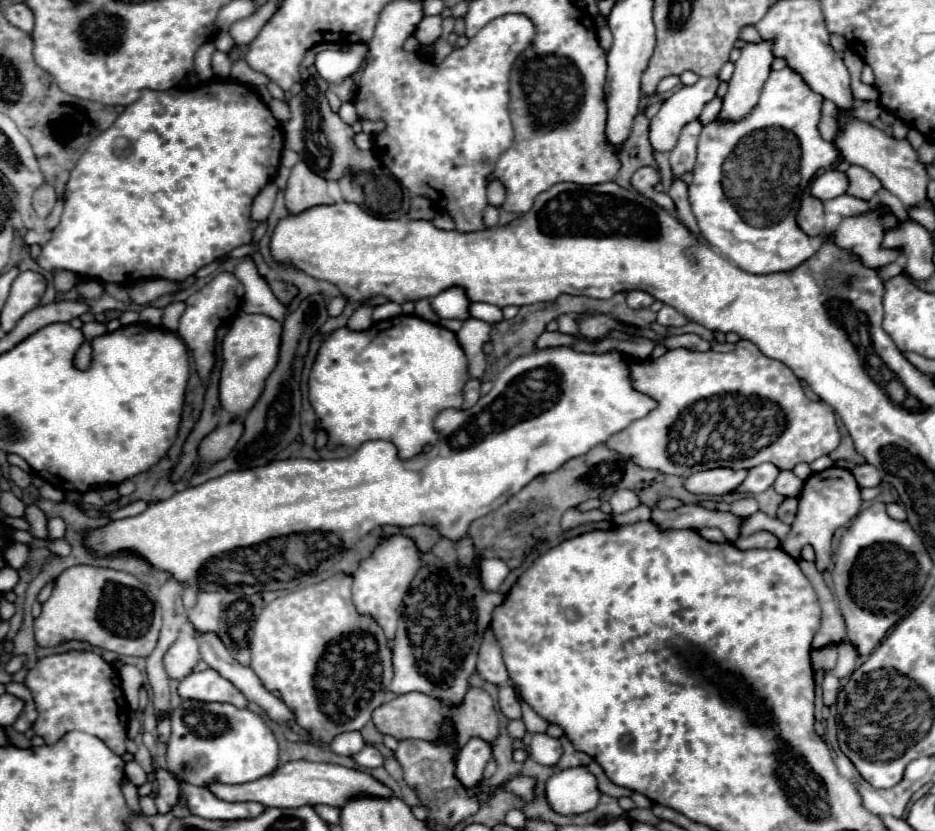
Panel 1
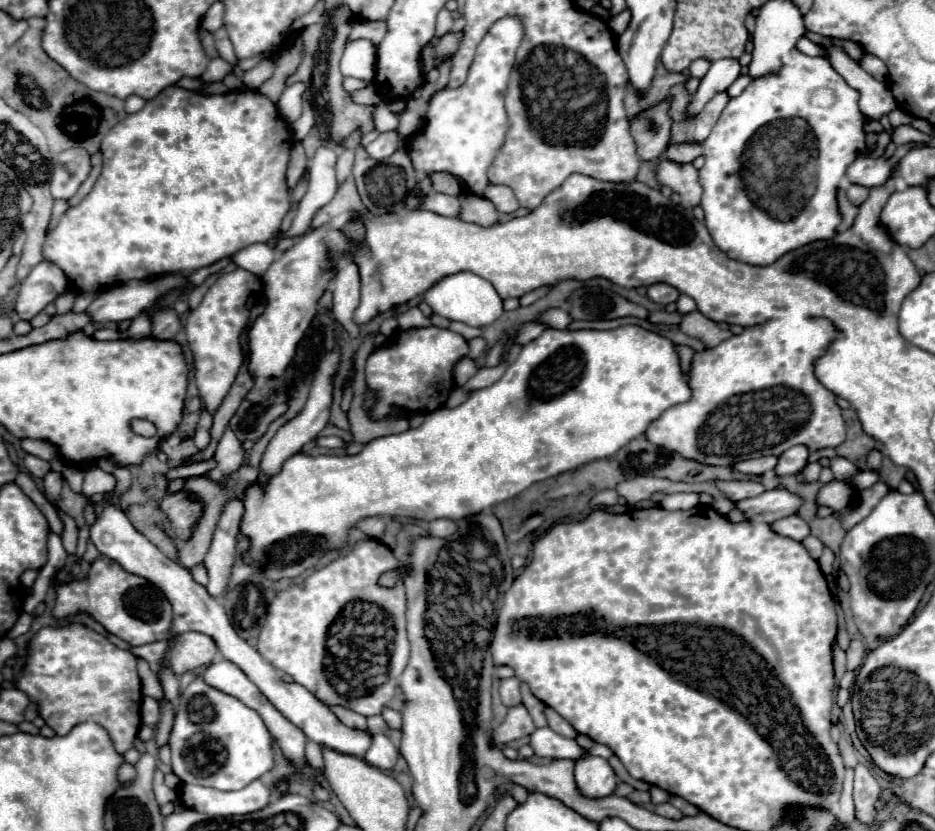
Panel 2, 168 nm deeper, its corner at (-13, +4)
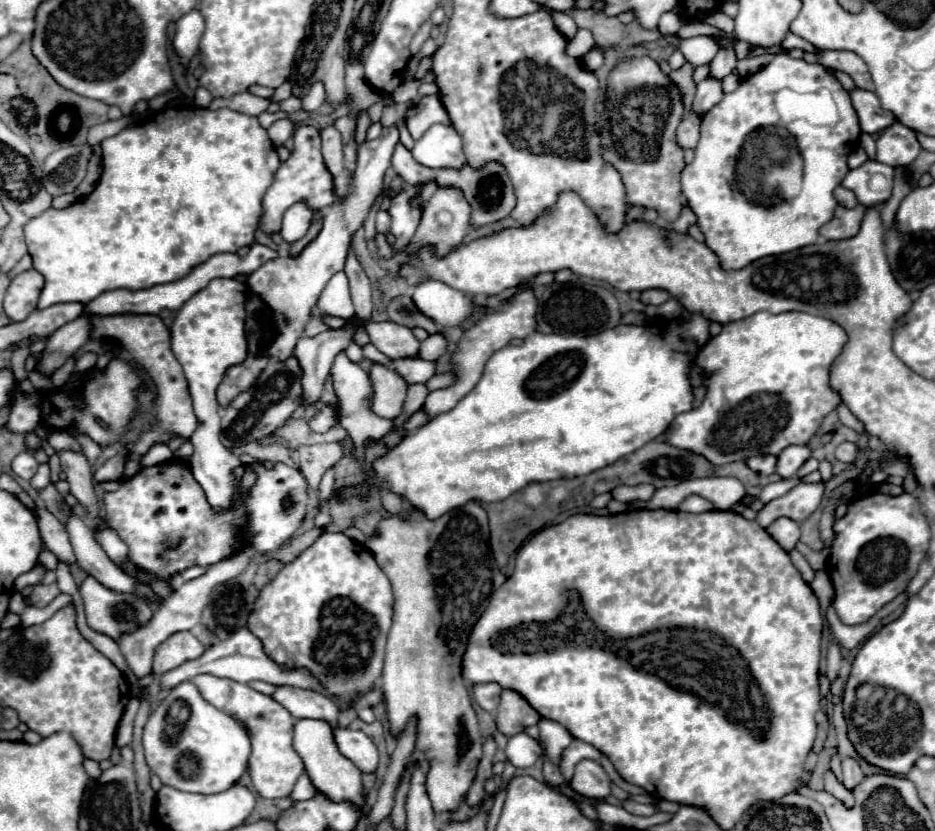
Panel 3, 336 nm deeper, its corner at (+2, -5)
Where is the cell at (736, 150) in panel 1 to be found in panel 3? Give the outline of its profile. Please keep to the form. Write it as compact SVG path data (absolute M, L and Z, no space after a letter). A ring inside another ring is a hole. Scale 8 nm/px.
M777 53L769 65L743 79L733 93L723 95L709 115L703 117L695 159L681 171L687 205L697 215L697 227L705 235L705 245L719 257L721 267L743 269L761 257L813 245L819 229L833 219L833 189L849 171L847 157L855 151L859 135L861 129L849 93L819 63L811 65ZM769 125L783 125L797 139L805 169L803 187L795 199L763 207L763 193L747 197L733 187L739 153L729 157L729 149L741 151L751 131Z

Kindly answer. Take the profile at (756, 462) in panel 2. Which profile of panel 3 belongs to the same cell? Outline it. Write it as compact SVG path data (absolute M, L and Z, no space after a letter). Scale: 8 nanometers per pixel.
M761 455L761 457L753 457L747 459L747 467L755 473L763 473L763 475L771 475L775 473L775 463L777 459L773 455Z

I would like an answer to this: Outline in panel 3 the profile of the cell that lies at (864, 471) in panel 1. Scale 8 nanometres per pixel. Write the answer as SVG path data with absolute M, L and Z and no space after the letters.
M841 443L837 449L835 449L835 457L843 463L853 463L857 459L857 445L855 443Z

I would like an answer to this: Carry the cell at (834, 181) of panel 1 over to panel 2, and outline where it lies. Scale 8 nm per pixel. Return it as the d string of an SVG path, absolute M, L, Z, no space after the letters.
M898 146L894 156L890 158L872 158L870 154L860 154L856 158L856 162L852 162L852 166L848 166L848 180L854 184L862 184L866 188L876 188L876 186L884 186L884 182L888 182L888 178L892 176L892 172L898 168L898 160L910 150L912 146Z

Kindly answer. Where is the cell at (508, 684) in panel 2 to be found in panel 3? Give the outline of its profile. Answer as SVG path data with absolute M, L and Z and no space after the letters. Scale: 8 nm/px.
M483 683L483 685L475 685L473 687L473 699L477 701L479 707L483 707L485 711L495 711L499 697L501 697L501 685L499 683Z

